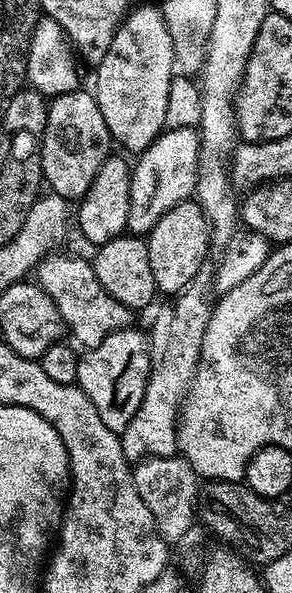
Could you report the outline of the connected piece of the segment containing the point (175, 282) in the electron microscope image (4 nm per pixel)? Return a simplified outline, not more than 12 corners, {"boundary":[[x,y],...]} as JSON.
{"boundary":[[195,199],[158,218],[146,243],[161,293],[178,294],[209,259]]}

